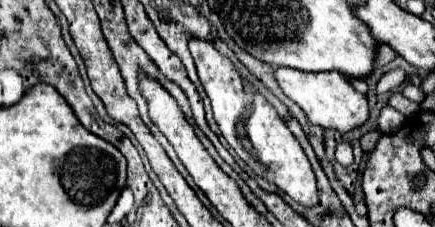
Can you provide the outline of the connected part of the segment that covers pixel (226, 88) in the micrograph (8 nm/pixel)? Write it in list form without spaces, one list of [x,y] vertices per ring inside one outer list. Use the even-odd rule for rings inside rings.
[[[190,40],[190,52],[198,68],[198,78],[212,102],[214,120],[236,154],[250,166],[256,176],[276,184],[304,208],[312,208],[314,204],[318,204],[316,176],[312,172],[312,166],[298,140],[286,128],[276,110],[264,100],[260,92],[256,92],[252,84],[248,84],[236,72],[234,64],[212,44],[206,44],[204,40]]]

